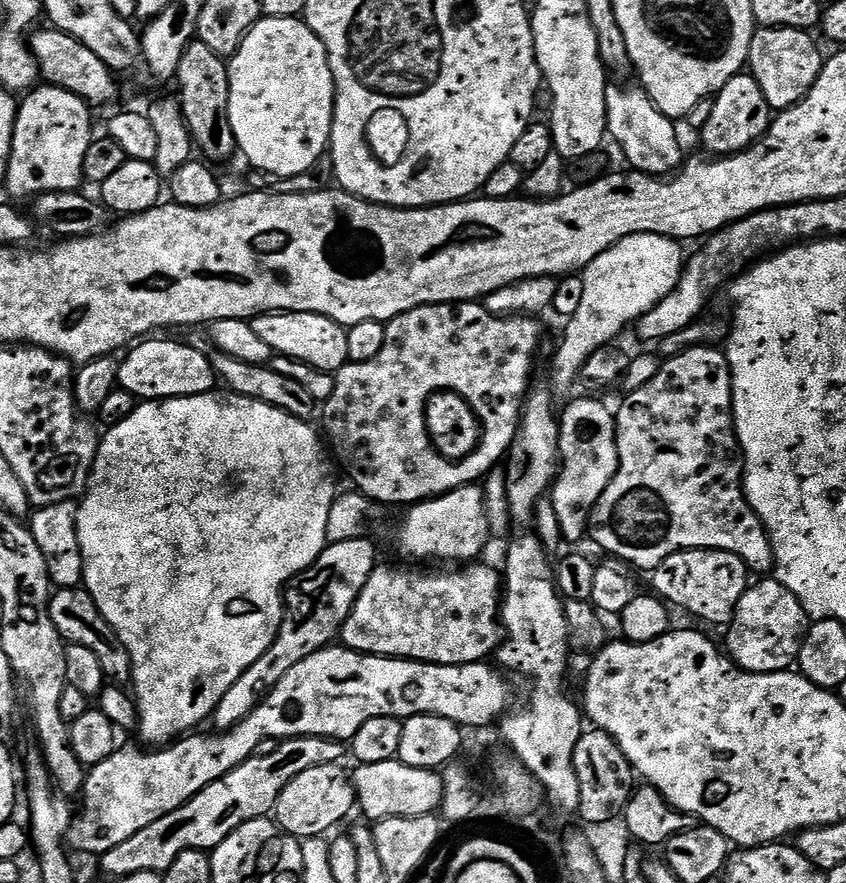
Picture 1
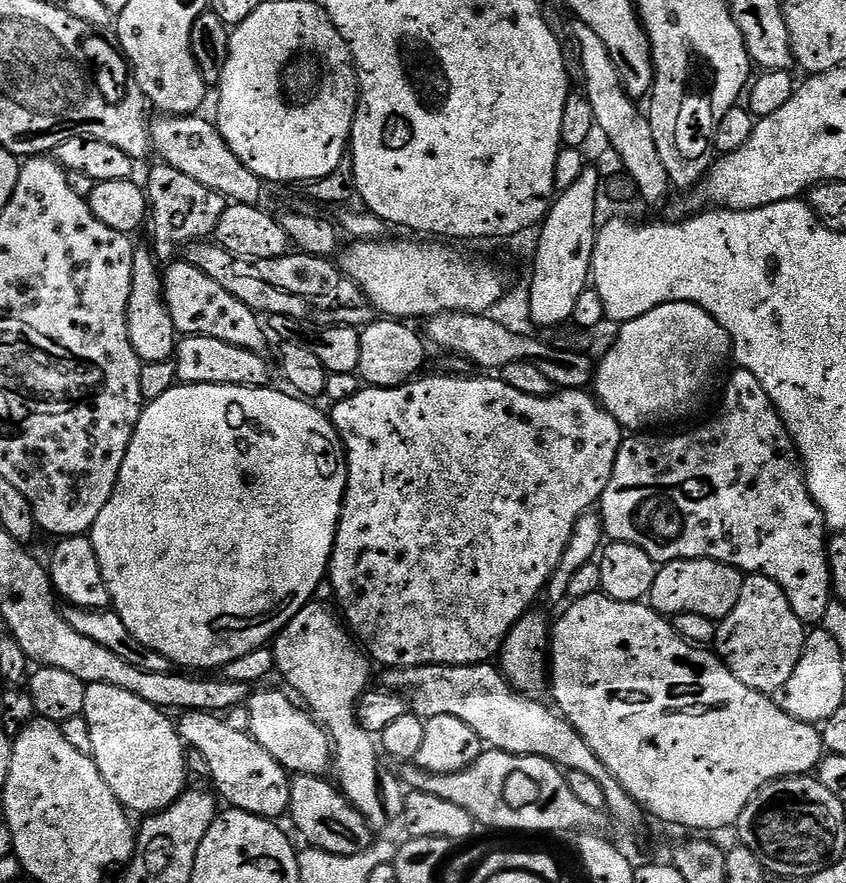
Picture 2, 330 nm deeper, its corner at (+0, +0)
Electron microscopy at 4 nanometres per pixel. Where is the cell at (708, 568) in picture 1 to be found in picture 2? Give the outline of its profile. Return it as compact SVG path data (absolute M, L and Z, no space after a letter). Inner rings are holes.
M675 560L659 565L654 586L650 586L646 600L653 610L665 618L678 614L702 614L717 622L723 620L734 606L738 606L738 594L742 594L745 573L739 568L717 560Z

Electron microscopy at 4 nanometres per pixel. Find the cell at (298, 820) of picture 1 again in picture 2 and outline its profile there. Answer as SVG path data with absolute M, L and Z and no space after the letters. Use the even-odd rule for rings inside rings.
M180 712L178 718L181 740L188 748L200 751L202 758L206 758L208 776L213 784L211 787L223 803L224 800L228 803L225 805L273 822L279 821L279 816L288 812L292 789L290 774L278 762L274 762L274 758L270 758L262 746L258 746L253 736L230 730L225 717L214 712Z

